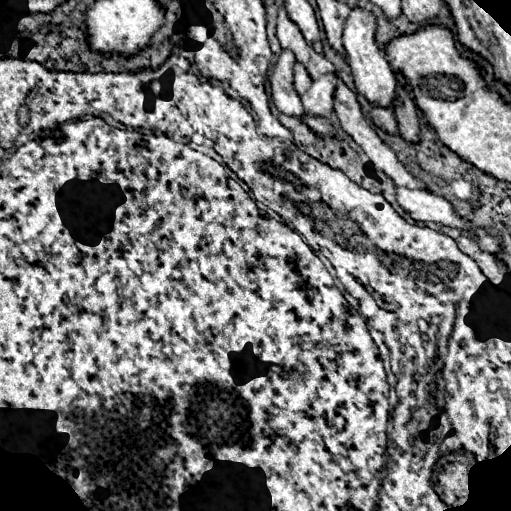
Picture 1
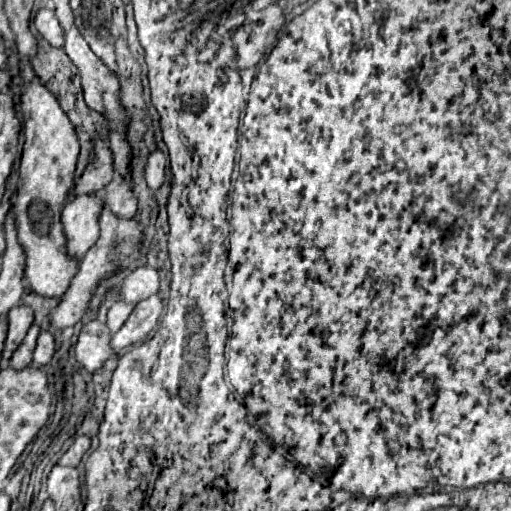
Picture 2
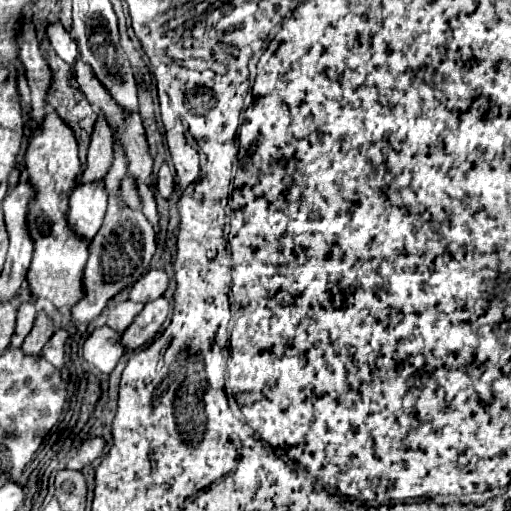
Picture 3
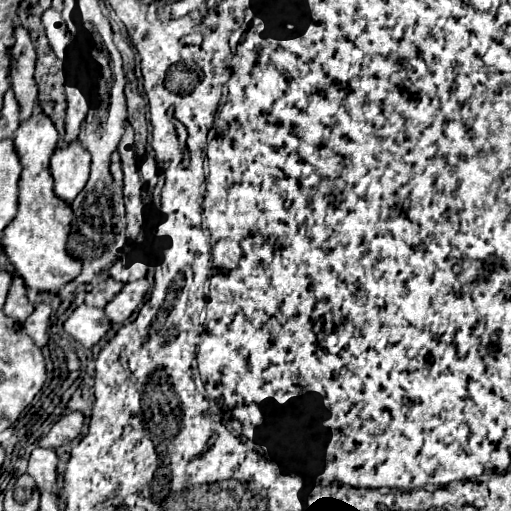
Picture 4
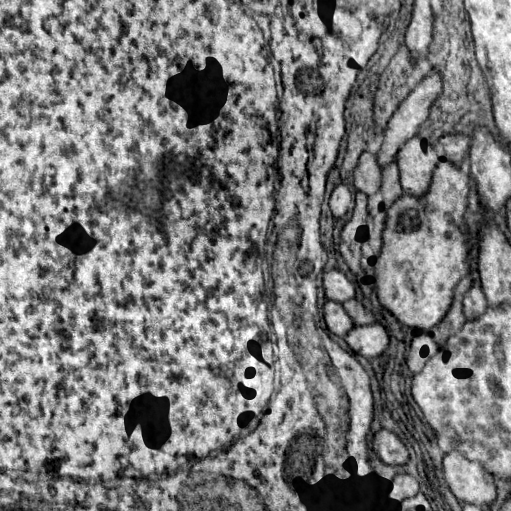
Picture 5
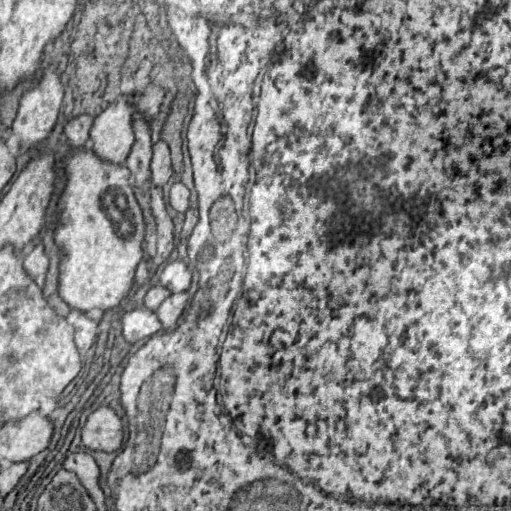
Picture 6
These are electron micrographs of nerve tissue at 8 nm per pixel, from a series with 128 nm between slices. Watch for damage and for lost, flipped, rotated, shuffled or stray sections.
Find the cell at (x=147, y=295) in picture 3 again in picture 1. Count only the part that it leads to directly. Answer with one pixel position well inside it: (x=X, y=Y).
(x=318, y=99)

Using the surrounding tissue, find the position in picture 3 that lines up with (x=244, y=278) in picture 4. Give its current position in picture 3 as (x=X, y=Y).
(x=272, y=298)

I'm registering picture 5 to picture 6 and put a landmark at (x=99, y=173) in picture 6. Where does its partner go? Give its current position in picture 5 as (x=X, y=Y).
(x=419, y=195)

